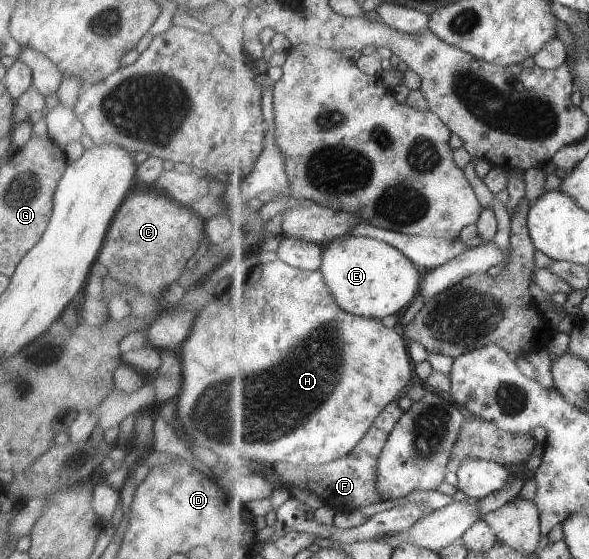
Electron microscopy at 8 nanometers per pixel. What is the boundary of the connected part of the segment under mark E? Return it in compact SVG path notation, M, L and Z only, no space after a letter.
M350 234L338 237L324 247L322 266L319 268L336 304L341 309L356 316L379 318L380 320L388 315L396 315L396 312L402 313L411 308L421 287L420 271L418 270L419 267L414 264L414 261L411 261L400 249L396 249L391 244L369 236L351 236Z

